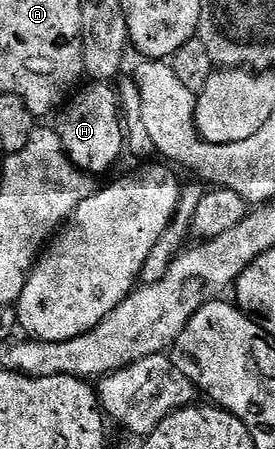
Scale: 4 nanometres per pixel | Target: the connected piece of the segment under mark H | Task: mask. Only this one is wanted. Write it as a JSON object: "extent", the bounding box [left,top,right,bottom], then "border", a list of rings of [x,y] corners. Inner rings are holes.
{"extent":[54,81,124,175],"border":[[[93,81],[88,85],[82,93],[77,92],[57,114],[54,128],[64,153],[76,167],[90,175],[101,175],[117,161],[120,153],[123,154],[124,131],[113,86],[109,82]]]}

